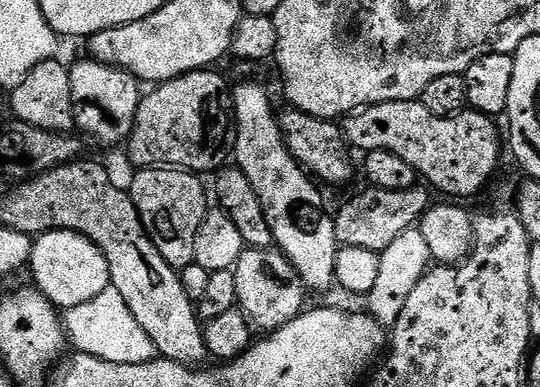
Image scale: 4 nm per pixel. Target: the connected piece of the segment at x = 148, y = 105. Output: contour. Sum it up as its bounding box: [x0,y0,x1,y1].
[126,69,236,176]

